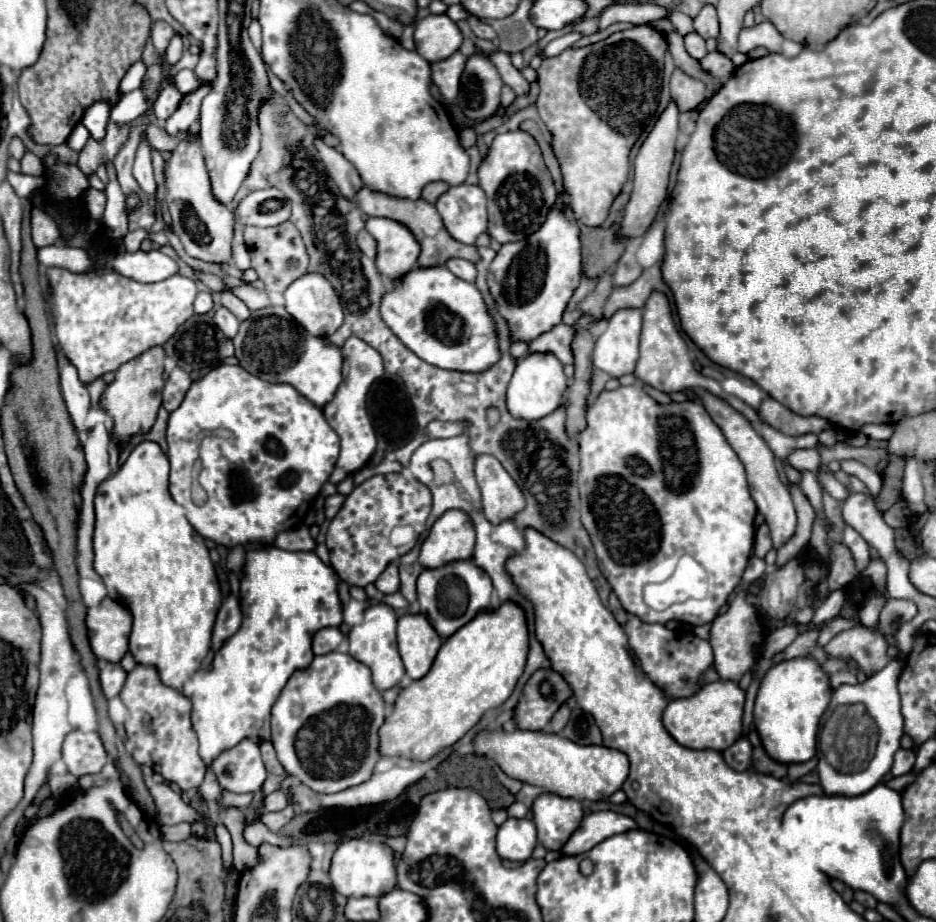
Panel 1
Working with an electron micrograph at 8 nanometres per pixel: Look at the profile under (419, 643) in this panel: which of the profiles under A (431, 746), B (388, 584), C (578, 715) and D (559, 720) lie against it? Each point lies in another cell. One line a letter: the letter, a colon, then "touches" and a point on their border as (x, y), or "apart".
A: touches (432, 662)
B: apart
C: apart
D: apart

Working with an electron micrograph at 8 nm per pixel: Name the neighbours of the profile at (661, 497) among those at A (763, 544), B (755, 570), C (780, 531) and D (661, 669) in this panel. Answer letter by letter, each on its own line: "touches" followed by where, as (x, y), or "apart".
A: touches (753, 540)
B: touches (745, 568)
C: touches (733, 450)
D: touches (646, 621)

